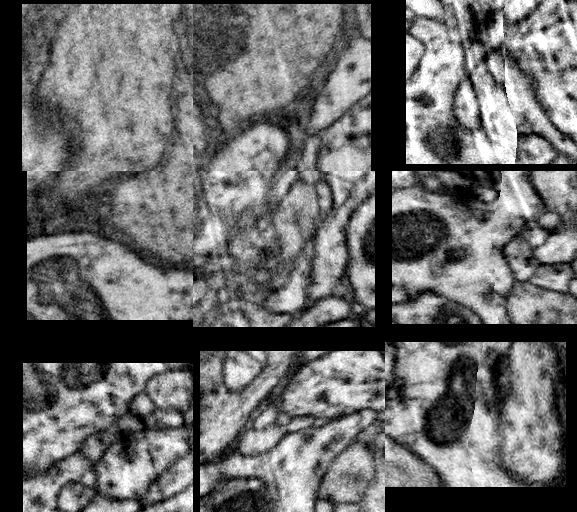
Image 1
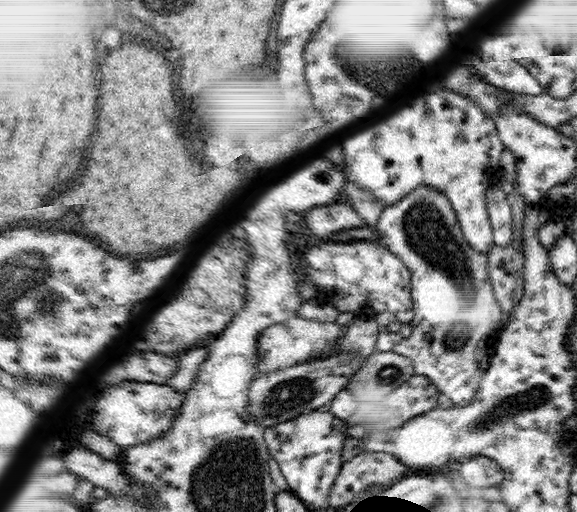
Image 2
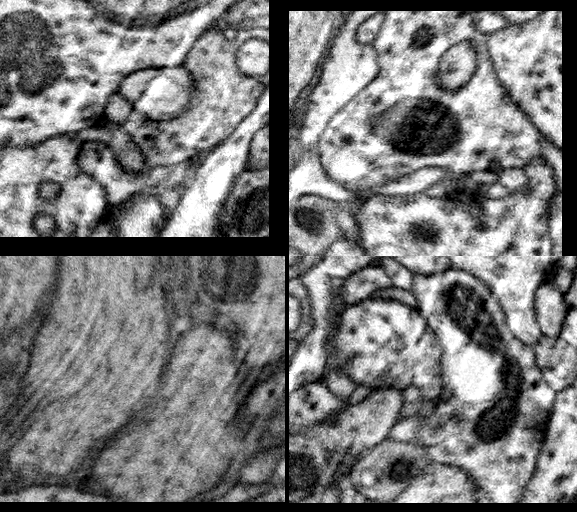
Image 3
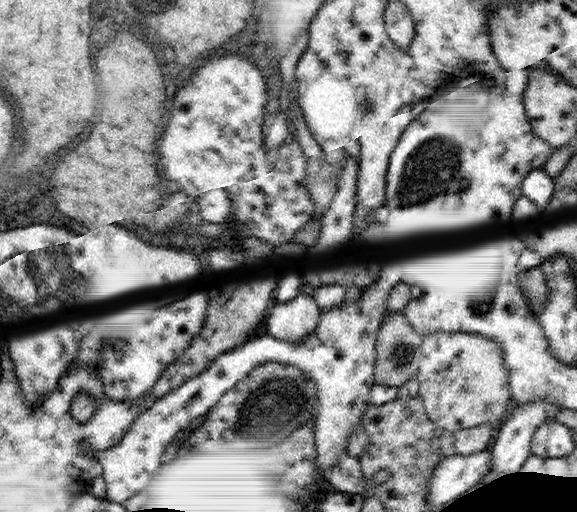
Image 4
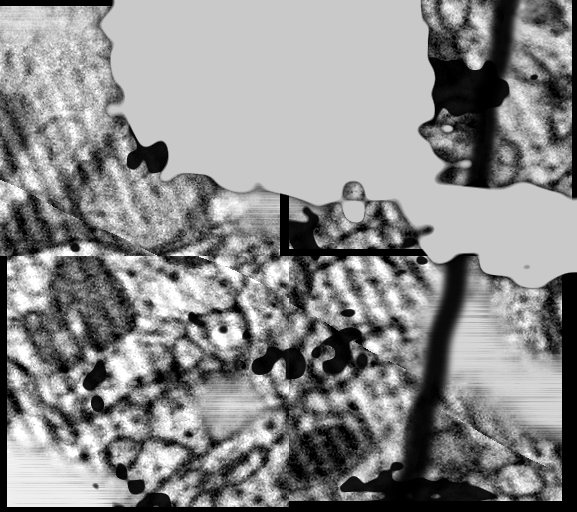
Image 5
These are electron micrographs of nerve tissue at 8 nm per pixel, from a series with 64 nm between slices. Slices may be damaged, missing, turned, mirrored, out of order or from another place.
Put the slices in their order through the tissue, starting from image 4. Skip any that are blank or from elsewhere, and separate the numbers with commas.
4, 1, 5, 3, 2

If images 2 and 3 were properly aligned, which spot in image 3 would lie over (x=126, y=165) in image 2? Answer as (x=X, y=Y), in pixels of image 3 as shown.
(x=186, y=424)

